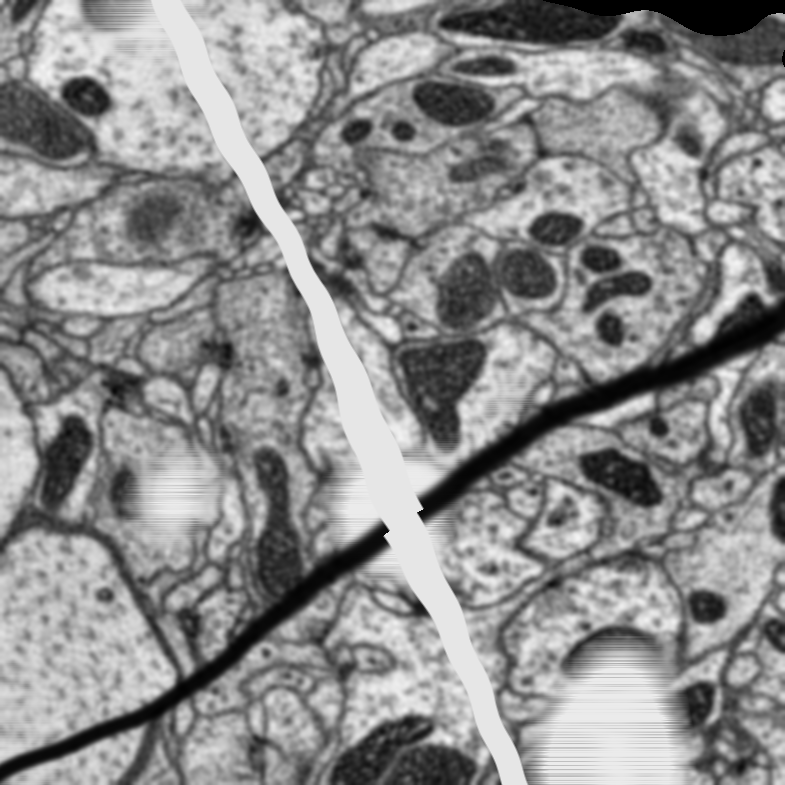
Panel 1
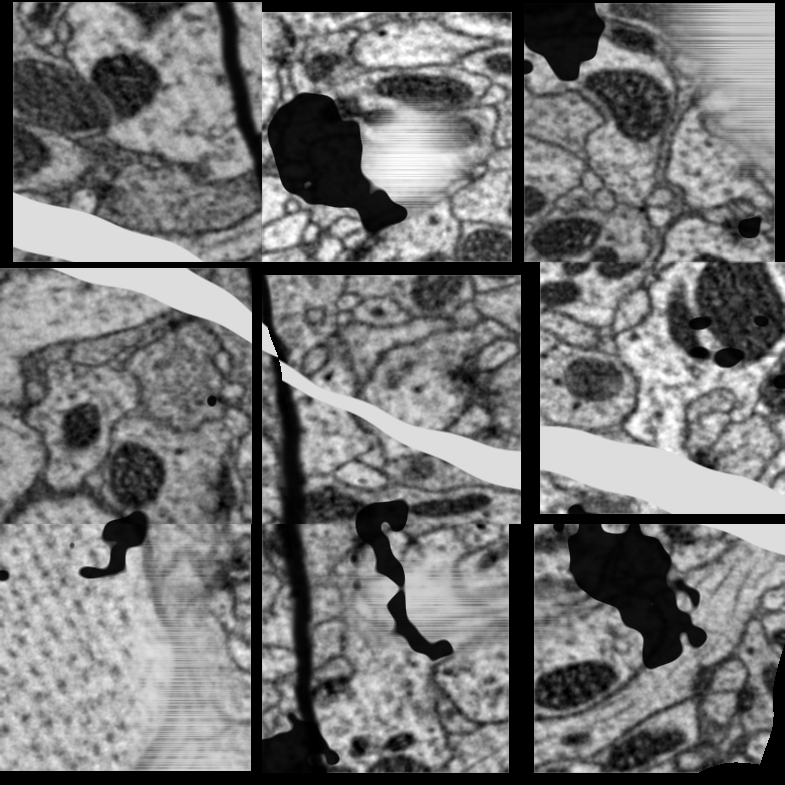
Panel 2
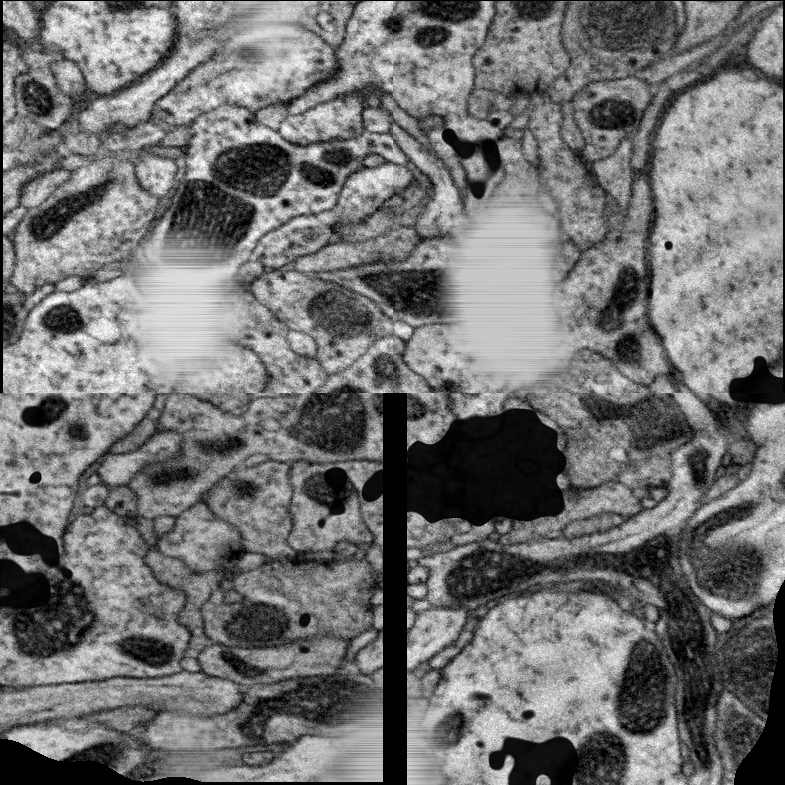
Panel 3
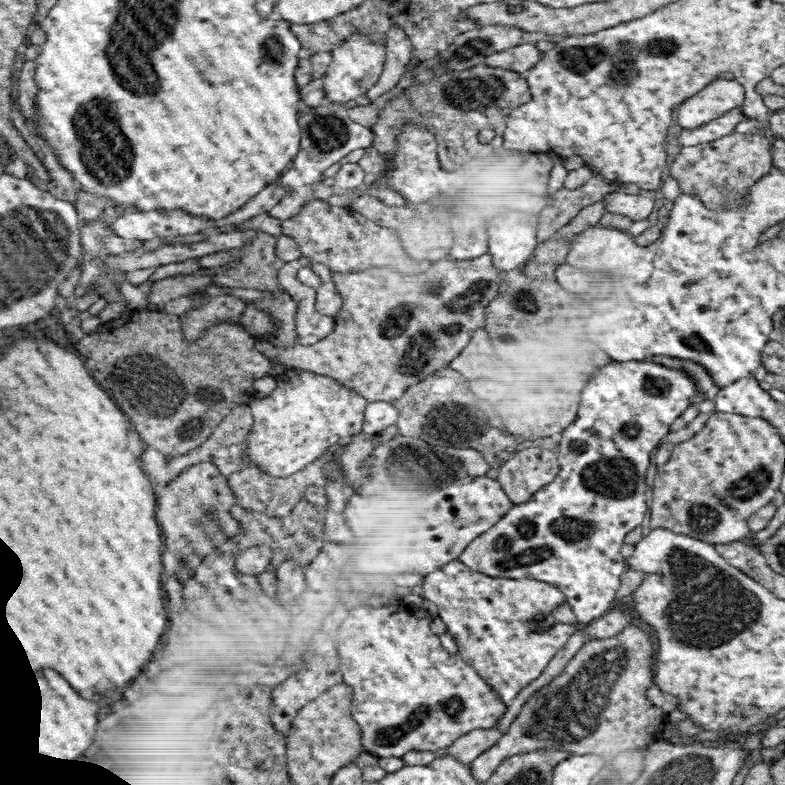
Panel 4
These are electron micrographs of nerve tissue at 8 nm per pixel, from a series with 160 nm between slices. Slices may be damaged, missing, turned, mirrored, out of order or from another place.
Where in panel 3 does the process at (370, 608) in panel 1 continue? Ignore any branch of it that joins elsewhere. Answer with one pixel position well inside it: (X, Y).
(413, 44)

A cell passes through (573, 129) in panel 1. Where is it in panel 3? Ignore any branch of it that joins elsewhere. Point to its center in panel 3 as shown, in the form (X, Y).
(198, 586)

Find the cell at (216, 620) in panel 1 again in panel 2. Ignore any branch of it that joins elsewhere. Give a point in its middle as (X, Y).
(270, 664)

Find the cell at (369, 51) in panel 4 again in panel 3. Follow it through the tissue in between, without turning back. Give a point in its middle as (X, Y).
(432, 629)

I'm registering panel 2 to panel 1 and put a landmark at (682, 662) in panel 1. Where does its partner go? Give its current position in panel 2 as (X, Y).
(670, 686)

